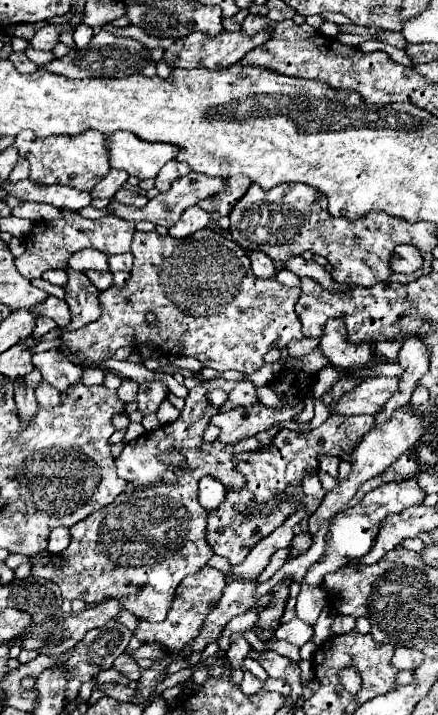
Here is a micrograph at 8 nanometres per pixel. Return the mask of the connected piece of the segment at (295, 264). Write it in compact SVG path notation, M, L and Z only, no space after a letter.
M293 257L293 259L289 259L289 261L285 263L285 267L287 267L289 271L293 271L297 277L309 277L309 279L321 283L327 291L347 291L347 289L351 287L351 285L343 285L343 283L333 281L331 275L329 275L329 271L327 271L323 265L319 265L319 263L315 263L315 261L305 261L303 257Z

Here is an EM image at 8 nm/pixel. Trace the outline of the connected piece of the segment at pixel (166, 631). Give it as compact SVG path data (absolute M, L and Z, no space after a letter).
M205 565L195 575L189 575L189 577L185 577L181 581L181 585L179 585L179 589L175 593L175 601L173 601L173 605L169 609L167 619L163 623L147 623L147 621L141 621L139 623L139 629L137 629L137 637L143 643L157 641L165 649L169 649L169 651L181 651L191 639L195 639L199 635L199 629L201 629L207 613L219 601L223 587L225 587L223 573L217 571L217 569L213 569L213 567L209 567L209 565Z

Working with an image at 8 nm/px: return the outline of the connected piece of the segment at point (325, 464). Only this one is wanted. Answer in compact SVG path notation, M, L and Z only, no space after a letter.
M321 457L321 471L329 473L333 479L337 479L337 467L339 467L339 459L335 457Z

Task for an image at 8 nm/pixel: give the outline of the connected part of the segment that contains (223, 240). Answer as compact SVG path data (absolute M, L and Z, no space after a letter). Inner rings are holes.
M201 229L185 239L173 239L171 235L159 235L157 231L135 231L131 253L135 261L129 281L123 287L111 287L99 295L99 303L103 305L101 317L77 331L61 335L67 351L81 357L81 361L99 365L101 361L113 357L113 353L121 347L149 343L163 355L195 357L203 363L203 367L211 367L219 373L229 369L255 373L261 369L263 355L267 351L283 349L291 339L303 339L301 325L295 315L295 303L301 291L279 285L273 277L257 279L247 253L223 235L211 229ZM147 313L155 315L155 325L147 321Z

